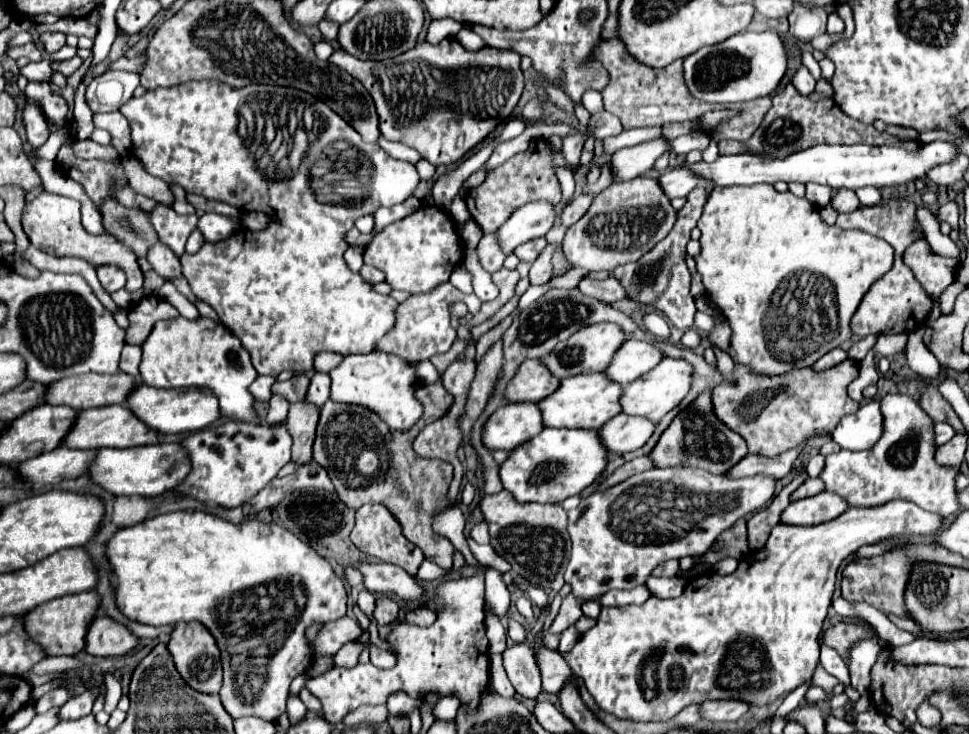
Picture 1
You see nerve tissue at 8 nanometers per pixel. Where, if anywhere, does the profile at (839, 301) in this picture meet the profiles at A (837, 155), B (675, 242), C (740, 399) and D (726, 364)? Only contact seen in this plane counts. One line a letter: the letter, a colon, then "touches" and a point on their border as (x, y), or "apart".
A: touches (744, 185)
B: touches (701, 211)
C: touches (774, 375)
D: touches (733, 359)

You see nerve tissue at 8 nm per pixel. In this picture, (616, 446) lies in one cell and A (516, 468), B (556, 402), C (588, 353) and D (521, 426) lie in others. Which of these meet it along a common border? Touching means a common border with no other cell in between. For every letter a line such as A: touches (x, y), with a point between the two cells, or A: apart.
A: touches (602, 444)
B: touches (608, 420)
C: apart
D: apart

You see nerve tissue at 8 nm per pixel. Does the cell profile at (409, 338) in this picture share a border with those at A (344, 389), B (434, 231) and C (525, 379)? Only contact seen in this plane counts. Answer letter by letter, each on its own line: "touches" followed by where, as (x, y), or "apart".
A: touches (396, 355)
B: touches (431, 289)
C: apart

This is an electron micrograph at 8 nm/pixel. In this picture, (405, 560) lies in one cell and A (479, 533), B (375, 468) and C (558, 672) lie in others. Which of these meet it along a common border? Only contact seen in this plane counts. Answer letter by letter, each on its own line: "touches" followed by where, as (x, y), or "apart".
A: apart
B: touches (397, 522)
C: apart

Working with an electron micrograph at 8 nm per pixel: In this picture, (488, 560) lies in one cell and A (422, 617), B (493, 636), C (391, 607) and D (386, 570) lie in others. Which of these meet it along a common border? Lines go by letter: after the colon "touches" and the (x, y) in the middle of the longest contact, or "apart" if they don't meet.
A: apart
B: apart
C: apart
D: apart

